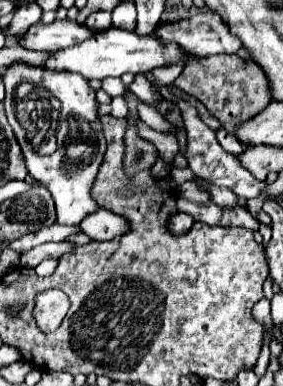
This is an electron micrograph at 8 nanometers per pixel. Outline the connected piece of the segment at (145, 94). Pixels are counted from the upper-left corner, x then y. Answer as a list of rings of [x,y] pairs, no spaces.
[[[140,73],[136,75],[134,83],[128,87],[138,99],[142,99],[146,105],[156,105],[156,101],[162,101],[162,95],[158,91],[154,91],[154,87],[146,81],[146,77]]]

